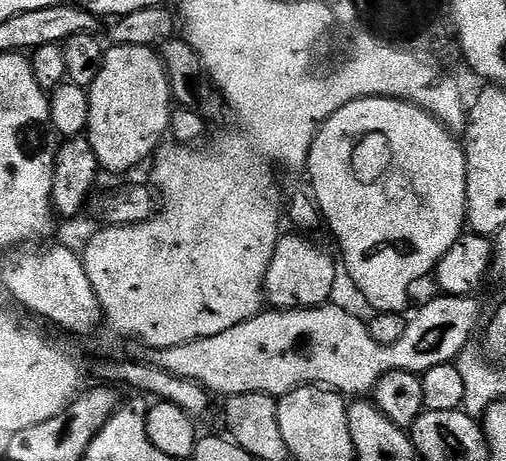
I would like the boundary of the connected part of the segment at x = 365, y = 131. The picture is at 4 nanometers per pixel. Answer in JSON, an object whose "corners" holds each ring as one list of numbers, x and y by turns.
{"corners":[[366,96,364,100,349,102,337,114,333,114,319,129,315,135,315,141,311,147,311,153,307,156,305,165,306,175,309,177,311,188,315,192,315,200,319,203,319,210,323,214,326,227,331,227,335,240,339,243,338,255,341,264,347,267,347,276,355,283,357,291,363,295,363,300,369,307,375,308,376,313,404,311,407,304,407,291,418,282,422,276,430,277,439,266,439,259,446,254,464,235,467,223,467,154,463,151,462,143,454,140,452,129,447,128,431,116,424,108,418,108,416,104,407,104,403,100,390,100,384,96]]}

